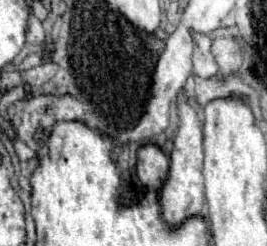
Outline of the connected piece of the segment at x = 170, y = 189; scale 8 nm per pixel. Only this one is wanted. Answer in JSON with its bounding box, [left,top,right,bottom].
[159,93,205,227]

